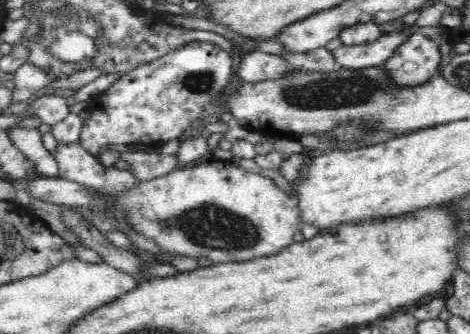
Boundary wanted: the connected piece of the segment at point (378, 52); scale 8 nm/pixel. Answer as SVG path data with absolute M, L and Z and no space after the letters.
M406 28L382 33L378 39L370 43L361 43L357 46L342 44L332 51L336 62L344 69L364 69L366 67L379 67L386 64L398 50L398 47L410 37L414 29Z

